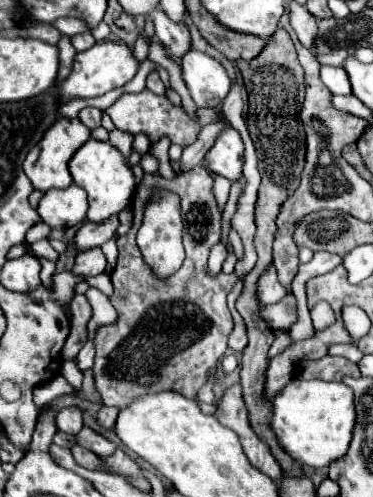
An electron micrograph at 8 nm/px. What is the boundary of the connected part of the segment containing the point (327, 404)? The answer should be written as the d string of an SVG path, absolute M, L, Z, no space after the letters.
M293 379L273 399L271 427L281 447L301 465L325 467L341 459L351 443L357 411L353 405L353 391L345 383L305 381Z

